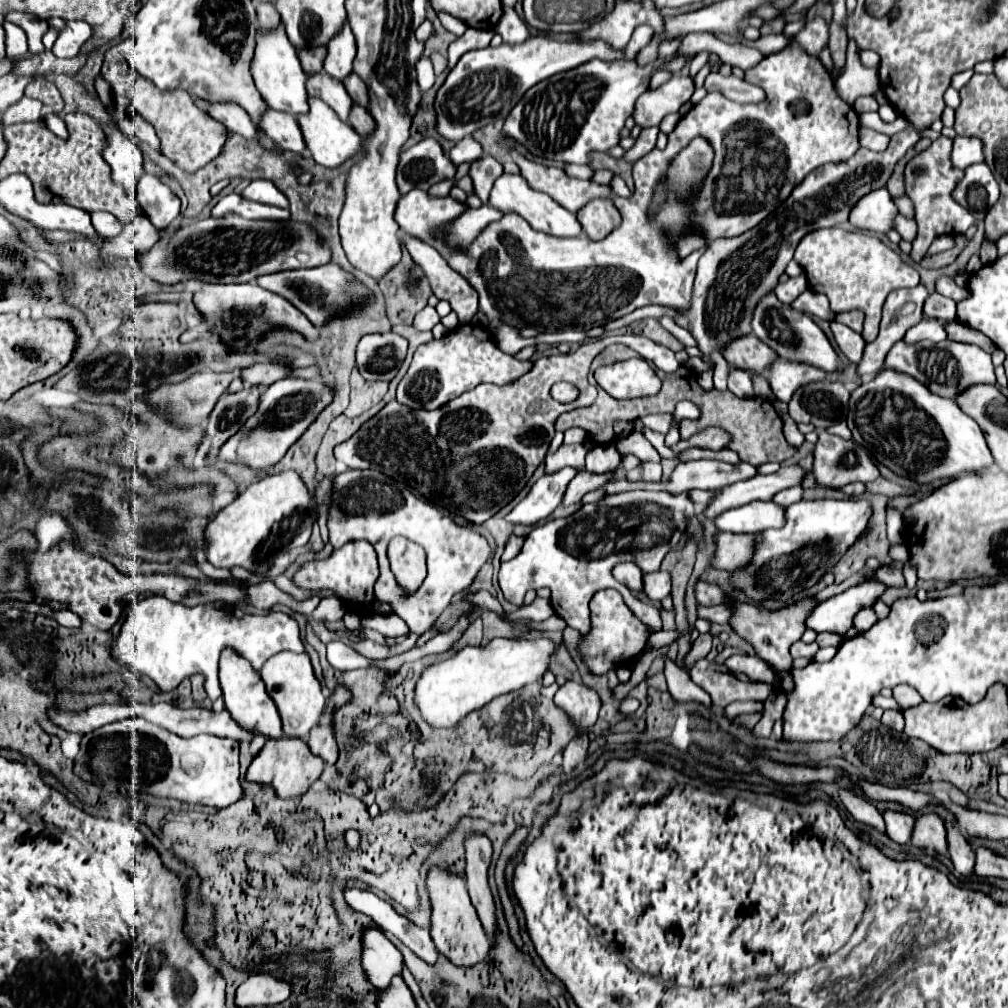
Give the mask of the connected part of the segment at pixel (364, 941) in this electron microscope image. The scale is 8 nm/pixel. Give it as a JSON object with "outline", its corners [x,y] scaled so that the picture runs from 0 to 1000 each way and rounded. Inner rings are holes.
{"outline":[[[366,920],[358,924],[358,959],[368,977],[382,981],[390,967],[398,967],[400,949],[374,920]]]}

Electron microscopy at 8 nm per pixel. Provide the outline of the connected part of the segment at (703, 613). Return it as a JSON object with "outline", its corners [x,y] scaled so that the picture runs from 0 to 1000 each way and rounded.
{"outline":[[[693,600],[693,612],[703,614],[707,618],[721,618],[725,610],[727,610],[727,604],[721,604],[719,600],[709,600],[709,602]]]}

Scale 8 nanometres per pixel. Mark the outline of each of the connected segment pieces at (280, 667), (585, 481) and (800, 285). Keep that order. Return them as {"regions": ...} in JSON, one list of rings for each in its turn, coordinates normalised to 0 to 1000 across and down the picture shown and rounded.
{"regions":[[[[275,648],[259,662],[259,674],[265,680],[267,691],[277,703],[281,715],[281,727],[285,731],[307,731],[311,719],[318,717],[318,707],[322,705],[322,691],[318,688],[318,678],[311,670],[311,662],[305,648]]],[[[582,465],[574,467],[574,469],[570,471],[570,475],[568,475],[568,477],[564,479],[564,483],[563,483],[563,489],[561,489],[561,493],[559,493],[559,501],[574,499],[580,489],[594,485],[594,483],[600,481],[606,473],[608,473],[608,467],[596,469],[596,471],[586,469],[586,467],[582,467]]],[[[793,273],[791,277],[783,277],[781,281],[773,281],[769,285],[769,291],[777,301],[785,301],[799,287],[801,287],[801,277],[799,277],[799,273]]]]}

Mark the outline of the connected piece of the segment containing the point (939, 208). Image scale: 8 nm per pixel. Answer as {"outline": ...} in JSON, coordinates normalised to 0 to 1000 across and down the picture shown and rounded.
{"outline":[[[932,136],[918,150],[910,152],[898,164],[898,176],[896,176],[898,178],[898,191],[906,199],[908,219],[910,219],[910,235],[908,235],[904,251],[902,251],[906,261],[912,261],[918,255],[918,251],[920,251],[920,247],[928,235],[957,231],[963,223],[967,223],[965,213],[943,197],[943,189],[947,188],[947,184],[955,176],[955,170],[947,168],[943,164],[943,158],[941,158],[943,146],[945,146],[943,138]]]}

